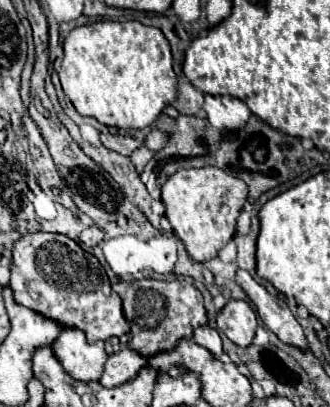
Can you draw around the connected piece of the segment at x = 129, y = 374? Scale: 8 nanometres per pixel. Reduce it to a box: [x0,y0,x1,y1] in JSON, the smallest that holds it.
[99,349,147,387]

